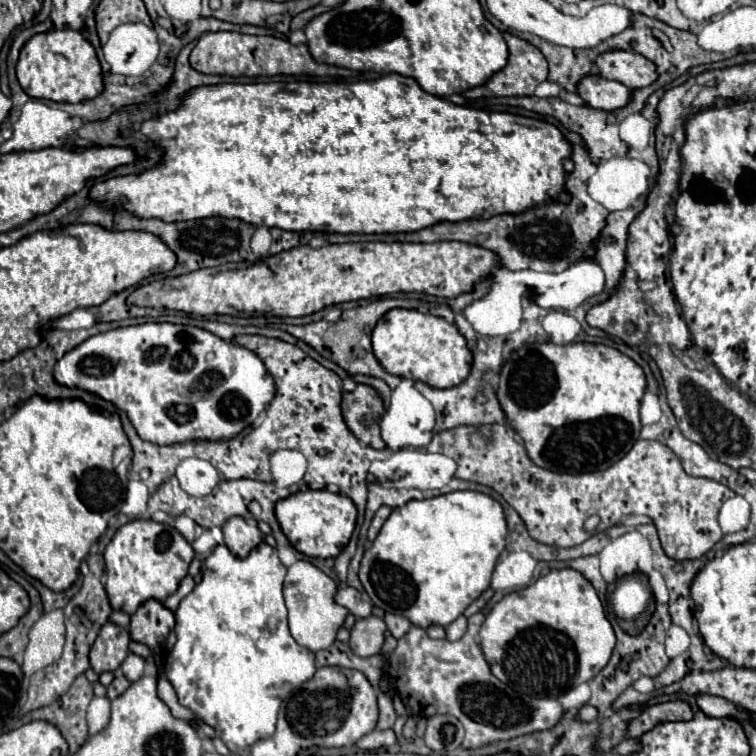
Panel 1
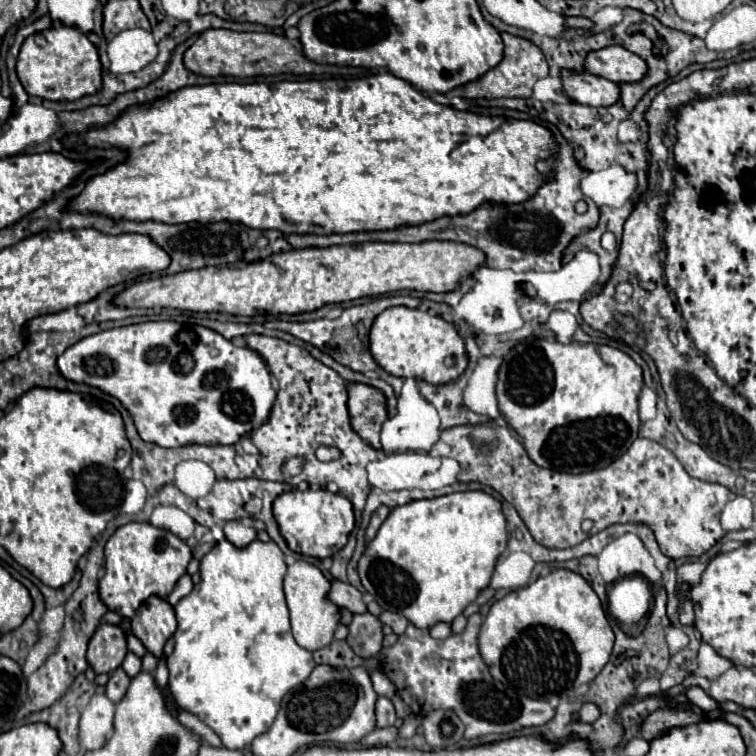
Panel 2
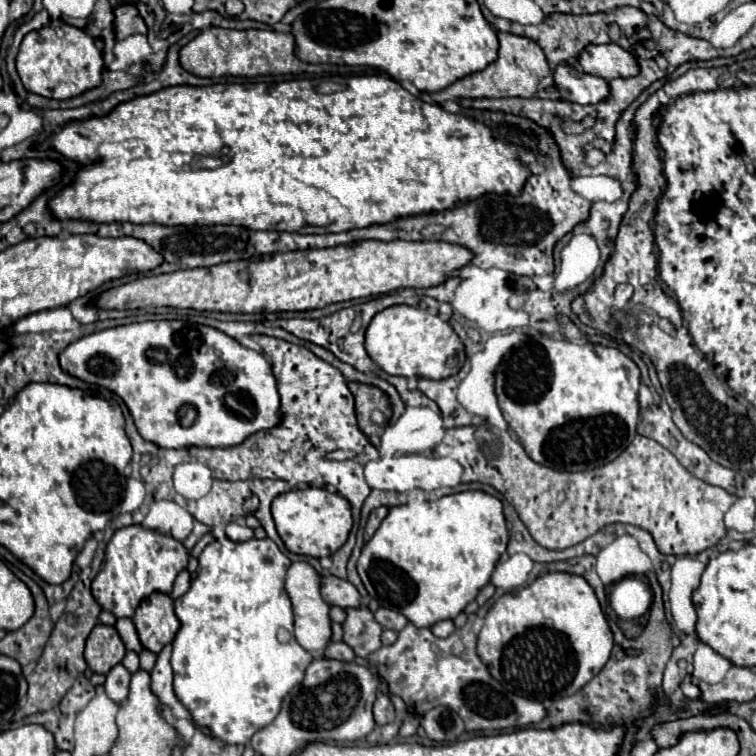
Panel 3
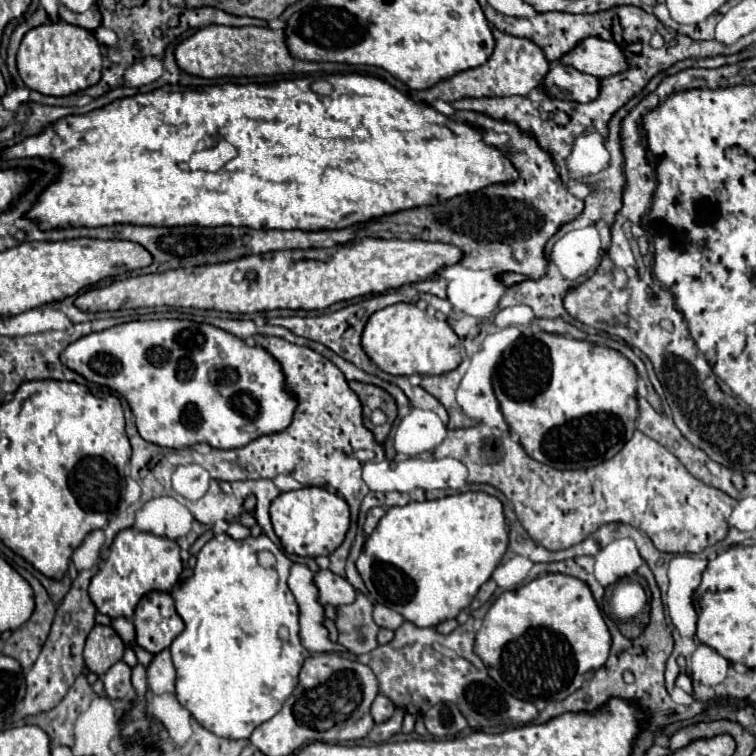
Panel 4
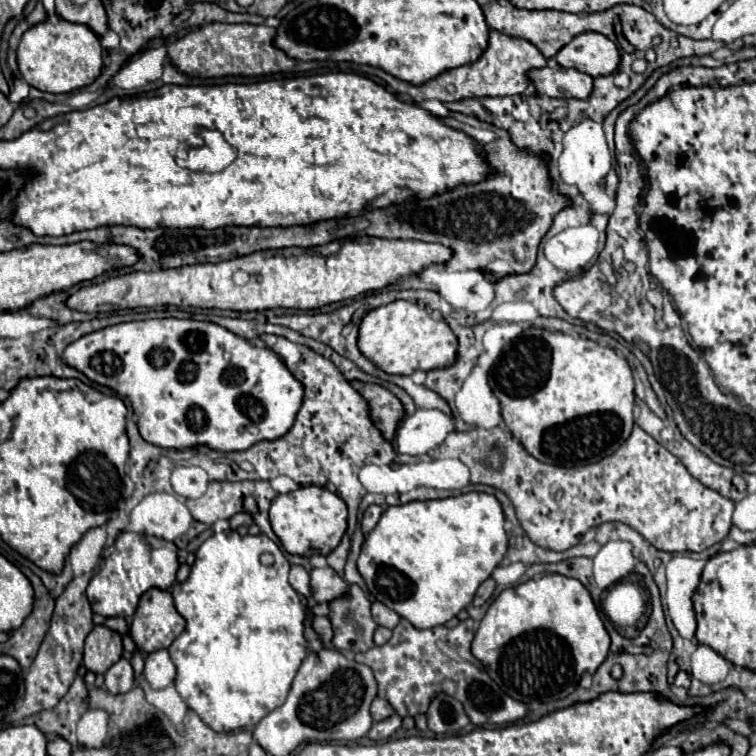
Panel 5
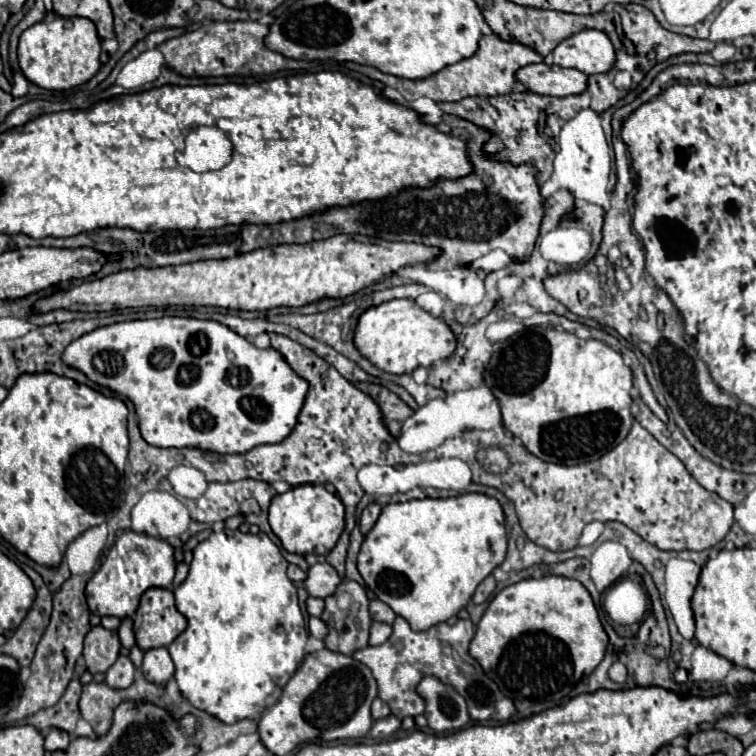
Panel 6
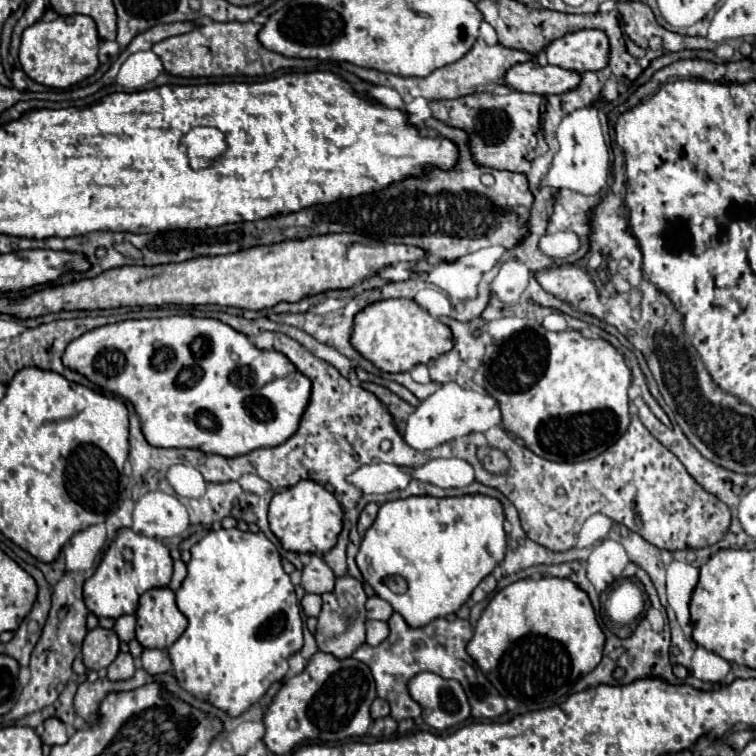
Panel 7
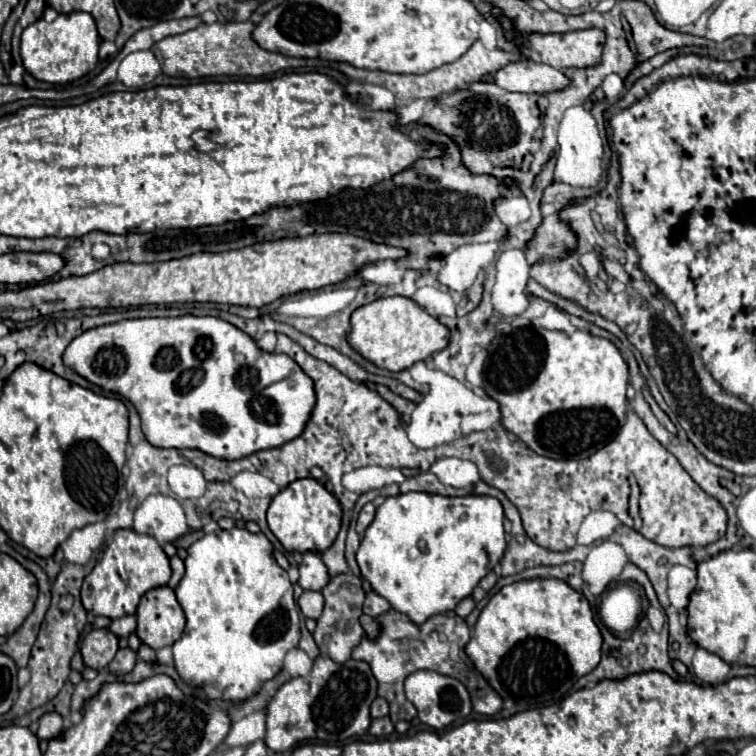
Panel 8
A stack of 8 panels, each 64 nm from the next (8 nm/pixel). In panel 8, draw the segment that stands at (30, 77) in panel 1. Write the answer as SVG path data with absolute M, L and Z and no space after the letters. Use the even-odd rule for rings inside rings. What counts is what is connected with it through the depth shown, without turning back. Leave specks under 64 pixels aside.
M86 12L60 14L54 22L38 20L22 32L22 64L24 68L42 82L48 84L68 84L80 80L92 72L98 64L98 44L100 36L96 22Z

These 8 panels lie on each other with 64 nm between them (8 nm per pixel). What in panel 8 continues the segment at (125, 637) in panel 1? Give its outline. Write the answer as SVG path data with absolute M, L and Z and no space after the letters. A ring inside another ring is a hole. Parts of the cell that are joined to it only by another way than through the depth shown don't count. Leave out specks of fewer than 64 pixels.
M90 630L80 646L84 664L94 670L106 668L118 652L118 636L110 630Z

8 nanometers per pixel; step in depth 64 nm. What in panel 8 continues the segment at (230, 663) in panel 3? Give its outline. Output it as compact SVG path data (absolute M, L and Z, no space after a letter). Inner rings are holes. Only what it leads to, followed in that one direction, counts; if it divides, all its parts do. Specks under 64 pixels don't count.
M232 528L232 530L218 530L218 532L212 532L212 534L206 534L204 538L196 540L190 548L188 548L188 558L184 560L186 564L186 574L184 578L180 580L178 588L176 588L176 598L186 614L186 630L182 634L180 640L176 640L176 644L172 646L172 654L174 654L174 664L176 664L176 670L180 674L180 678L186 682L186 684L192 684L192 686L200 686L200 684L216 684L216 688L222 692L222 700L224 702L244 702L246 698L254 696L260 692L262 684L272 680L284 666L284 656L288 650L296 648L298 642L300 642L300 612L298 612L298 604L294 600L294 592L292 592L292 584L288 580L288 574L276 564L274 556L272 556L272 544L270 540L260 532L260 534L252 534L248 530L242 530L242 528Z

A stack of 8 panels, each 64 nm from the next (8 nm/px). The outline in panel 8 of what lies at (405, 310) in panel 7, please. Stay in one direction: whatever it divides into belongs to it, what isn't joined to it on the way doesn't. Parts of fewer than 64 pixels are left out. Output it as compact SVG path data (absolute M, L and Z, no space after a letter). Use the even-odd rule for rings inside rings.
M404 296L378 298L372 304L358 308L352 318L352 332L348 334L348 342L356 352L360 352L366 360L372 360L378 368L400 372L408 370L414 362L428 360L440 348L448 346L448 328L438 322L438 318L430 316L424 308L420 308L414 300Z

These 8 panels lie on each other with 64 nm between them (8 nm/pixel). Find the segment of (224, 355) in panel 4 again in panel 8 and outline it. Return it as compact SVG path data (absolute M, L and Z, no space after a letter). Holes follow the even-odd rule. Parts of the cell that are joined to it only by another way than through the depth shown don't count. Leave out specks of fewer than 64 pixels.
M188 314L188 316L176 316L176 318L140 318L140 320L122 320L116 324L104 324L104 326L92 328L92 330L80 334L78 338L74 338L64 352L64 364L68 368L72 368L74 372L78 372L80 376L84 376L88 382L100 386L102 390L116 392L122 398L130 400L134 404L136 412L140 414L144 436L152 446L158 446L158 448L196 448L196 450L202 450L204 454L210 454L214 458L224 458L224 460L238 460L238 458L250 456L258 450L276 448L288 440L294 440L296 436L302 434L302 430L310 418L310 412L314 408L314 402L316 402L314 382L302 372L302 368L290 356L260 350L248 334L244 334L236 326L224 322L222 318L214 318L214 316L198 318L198 316Z

